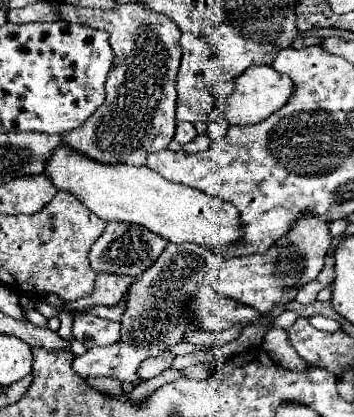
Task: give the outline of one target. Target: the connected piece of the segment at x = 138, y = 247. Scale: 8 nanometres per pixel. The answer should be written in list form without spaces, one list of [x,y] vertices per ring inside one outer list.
[[[111,222],[107,224],[105,232],[97,238],[97,242],[91,246],[91,266],[95,272],[111,272],[111,274],[131,274],[137,278],[143,270],[147,270],[155,258],[163,252],[167,244],[163,238],[155,238],[151,230],[143,230],[143,226],[131,226],[125,222]]]

